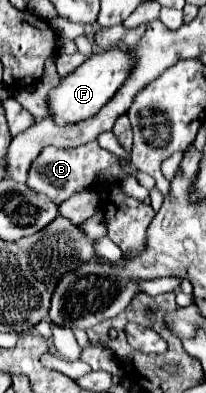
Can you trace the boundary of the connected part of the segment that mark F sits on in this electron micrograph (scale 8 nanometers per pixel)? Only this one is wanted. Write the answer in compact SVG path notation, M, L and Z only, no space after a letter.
M110 48L106 52L92 54L70 76L66 76L58 88L50 92L52 118L58 124L72 124L72 122L80 122L94 116L104 104L112 100L116 90L124 86L124 82L128 80L128 74L132 72L132 66L134 66L134 56L122 48Z

